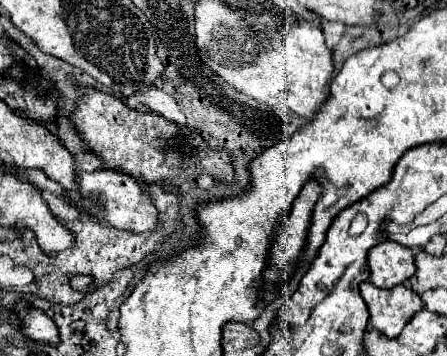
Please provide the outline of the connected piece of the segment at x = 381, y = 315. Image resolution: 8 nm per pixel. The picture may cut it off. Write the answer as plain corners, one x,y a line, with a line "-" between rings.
363,281
359,285
361,297
369,309
371,325
385,337
397,337
405,323
423,309
421,297
407,285
395,285
393,289
379,289
373,283

